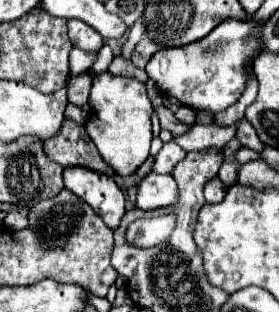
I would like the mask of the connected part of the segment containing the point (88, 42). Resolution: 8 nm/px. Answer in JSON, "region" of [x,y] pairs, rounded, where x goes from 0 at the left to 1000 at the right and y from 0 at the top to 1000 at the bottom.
{"region":[[[247,61],[247,125],[269,151],[297,157],[297,163],[355,163],[369,144],[369,119],[319,87],[312,74],[283,67],[283,61]]]}

